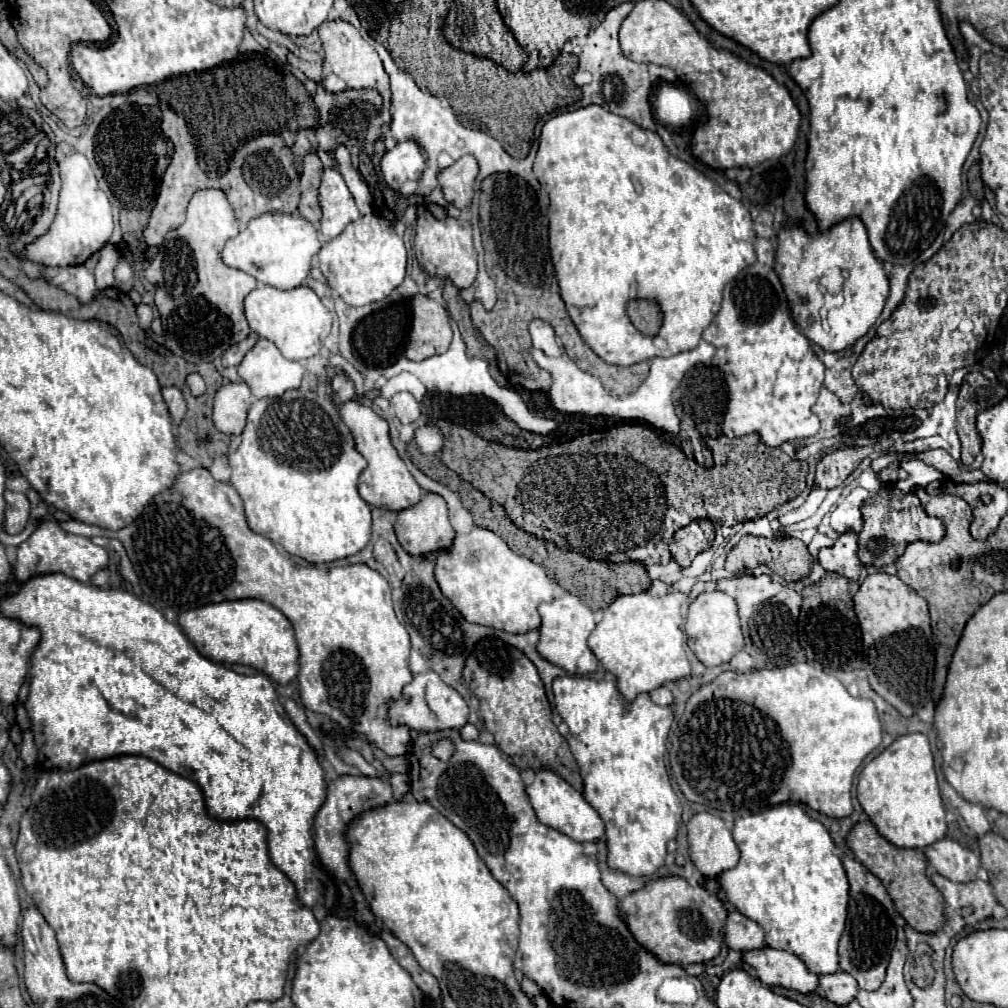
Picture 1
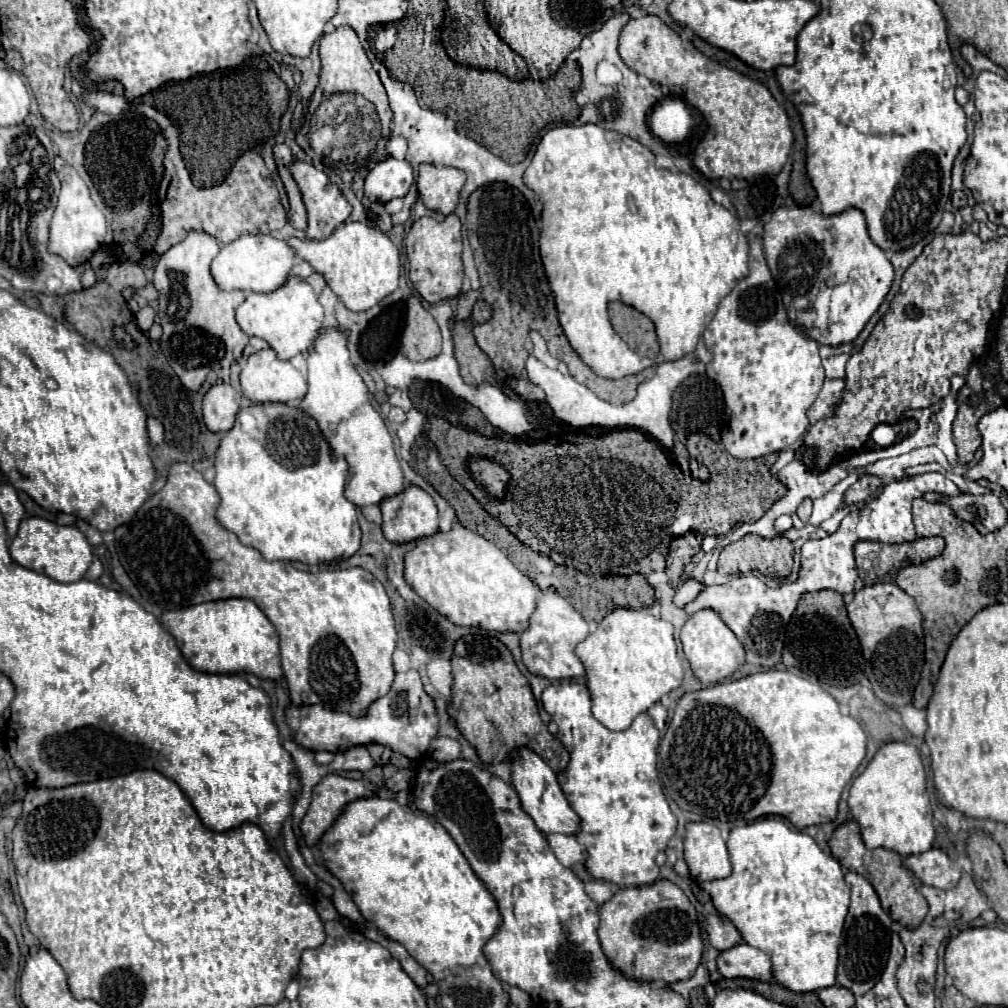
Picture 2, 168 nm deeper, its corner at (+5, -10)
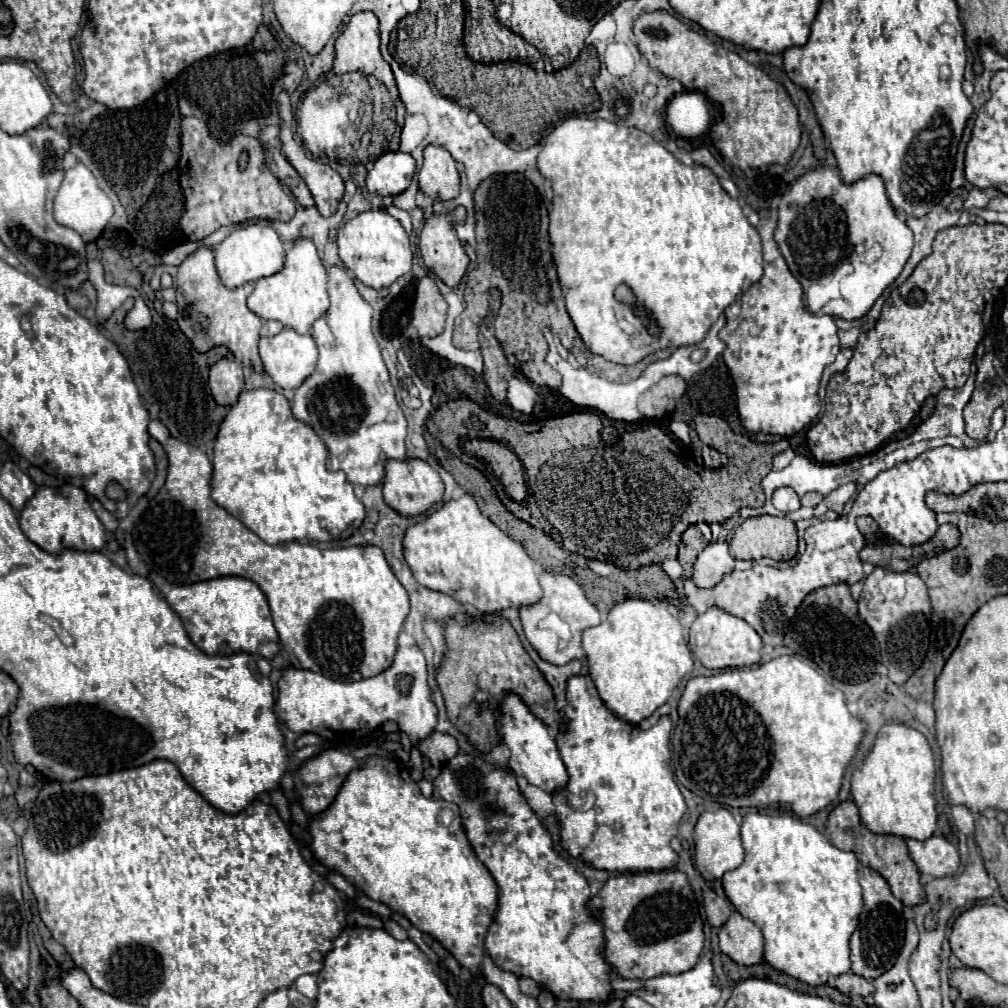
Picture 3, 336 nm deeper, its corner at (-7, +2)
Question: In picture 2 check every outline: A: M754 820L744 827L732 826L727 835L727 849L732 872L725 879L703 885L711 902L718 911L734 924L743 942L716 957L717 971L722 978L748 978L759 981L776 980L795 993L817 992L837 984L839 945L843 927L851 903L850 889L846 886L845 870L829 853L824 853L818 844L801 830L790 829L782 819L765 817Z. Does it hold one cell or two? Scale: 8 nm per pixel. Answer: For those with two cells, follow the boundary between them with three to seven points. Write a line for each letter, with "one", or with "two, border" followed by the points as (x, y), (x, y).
A: two, border (743, 942), (760, 948), (769, 957), (772, 978)

